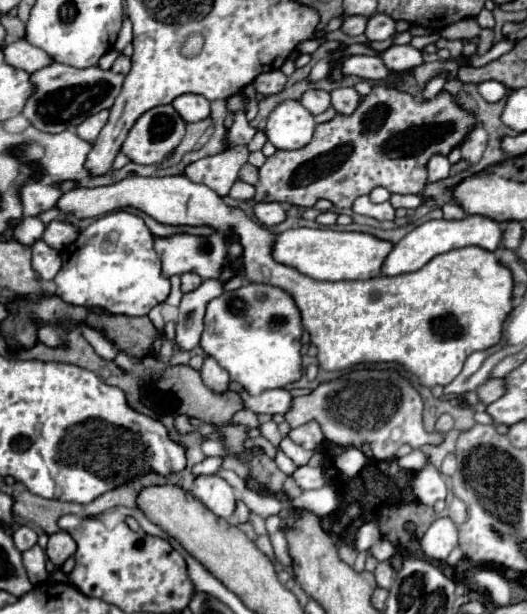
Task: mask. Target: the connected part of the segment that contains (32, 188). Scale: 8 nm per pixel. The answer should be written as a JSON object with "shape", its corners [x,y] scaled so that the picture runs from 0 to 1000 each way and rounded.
{"shape":[[[59,295],[51,301],[40,301],[36,324],[44,331],[44,350],[63,353],[78,344],[101,340],[104,327],[116,321],[116,311],[97,301],[82,301],[74,295]]]}

